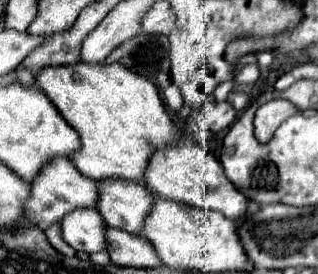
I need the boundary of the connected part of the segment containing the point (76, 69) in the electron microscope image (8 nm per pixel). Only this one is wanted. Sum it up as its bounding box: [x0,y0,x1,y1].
[35,62,177,180]

